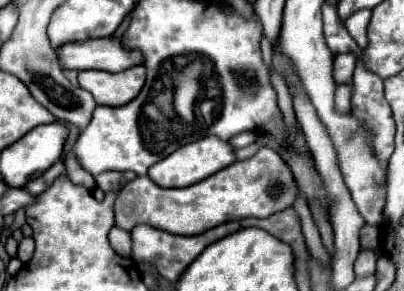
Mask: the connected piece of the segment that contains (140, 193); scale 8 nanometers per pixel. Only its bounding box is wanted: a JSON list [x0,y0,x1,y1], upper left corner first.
[114,148,296,236]

